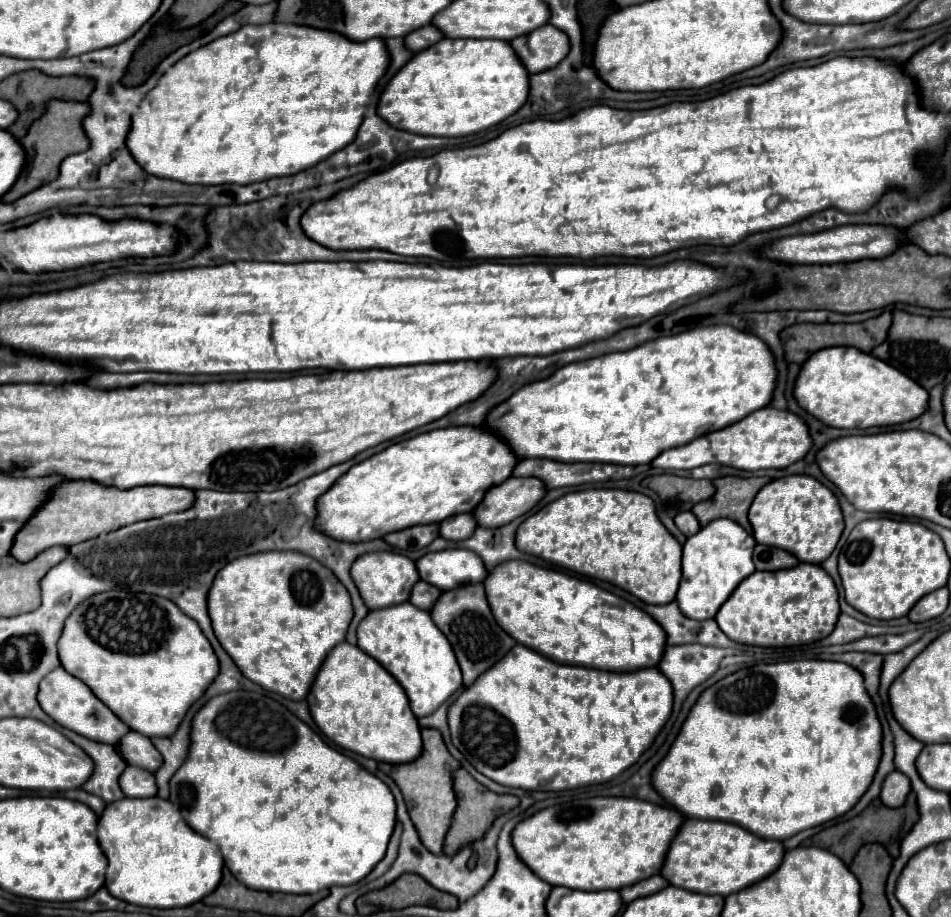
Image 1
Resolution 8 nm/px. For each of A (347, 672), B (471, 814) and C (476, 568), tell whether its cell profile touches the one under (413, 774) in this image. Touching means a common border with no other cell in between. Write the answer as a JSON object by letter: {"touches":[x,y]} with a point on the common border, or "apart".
{"A":{"touches":[419,751]},"B":{"touches":[455,807]},"C":"apart"}

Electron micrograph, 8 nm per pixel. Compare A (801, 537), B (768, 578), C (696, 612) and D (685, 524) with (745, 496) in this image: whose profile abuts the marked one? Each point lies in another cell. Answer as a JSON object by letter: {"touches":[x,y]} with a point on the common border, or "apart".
{"A":{"touches":[759,489]},"B":"apart","C":{"touches":[729,518]},"D":{"touches":[696,518]}}

